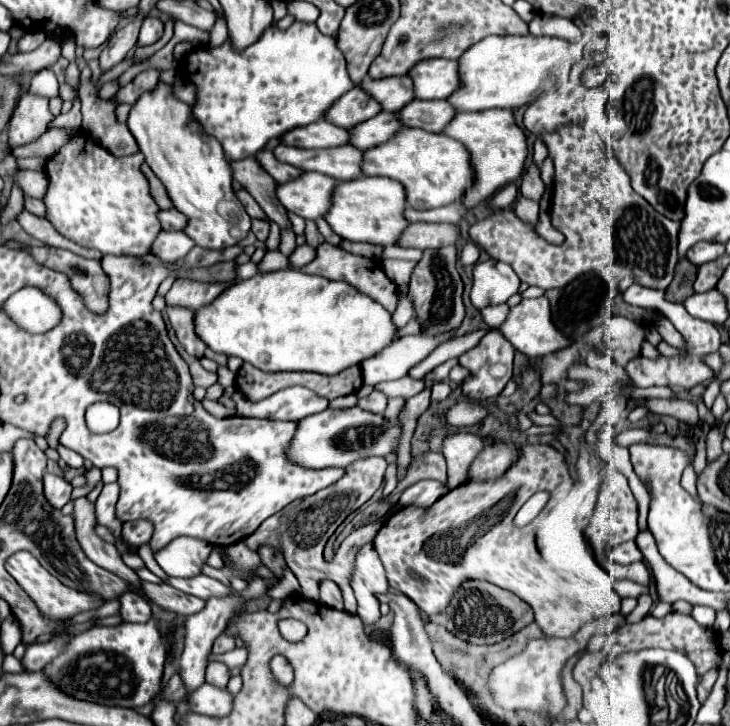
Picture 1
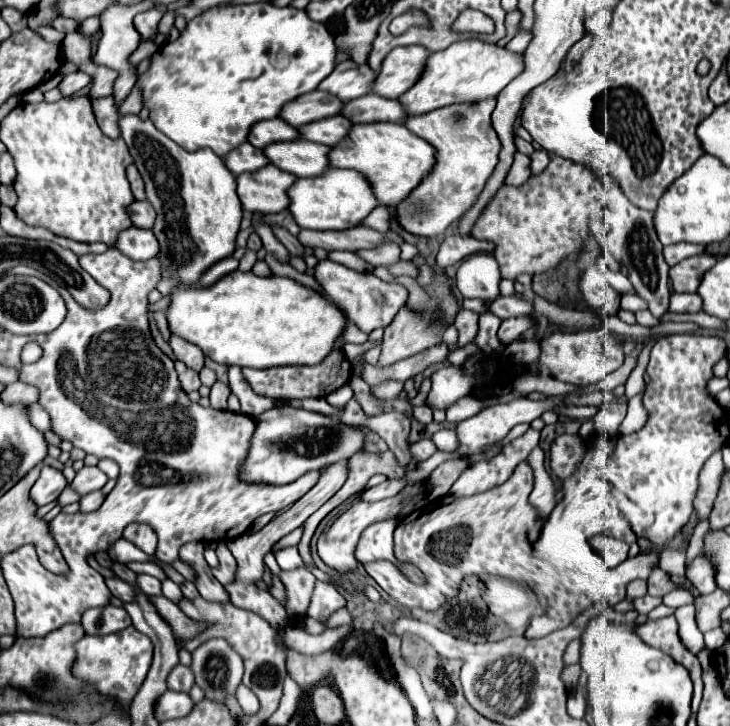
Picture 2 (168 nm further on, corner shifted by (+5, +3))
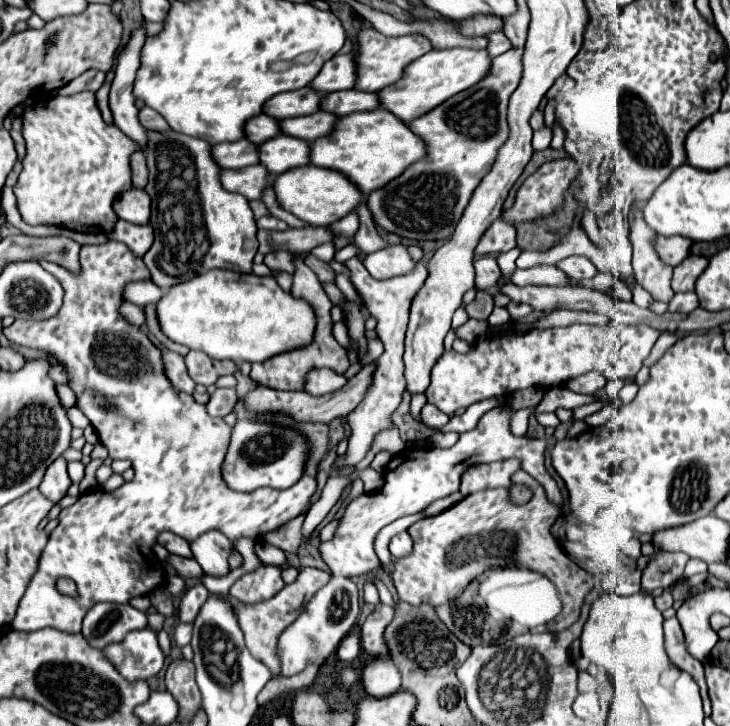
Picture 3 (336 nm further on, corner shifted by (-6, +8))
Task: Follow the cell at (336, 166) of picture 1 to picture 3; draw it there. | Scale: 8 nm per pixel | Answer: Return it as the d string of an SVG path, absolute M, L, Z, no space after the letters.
M278 134L274 140L266 140L260 148L260 164L270 174L282 174L284 170L306 166L310 162L310 144L306 140Z

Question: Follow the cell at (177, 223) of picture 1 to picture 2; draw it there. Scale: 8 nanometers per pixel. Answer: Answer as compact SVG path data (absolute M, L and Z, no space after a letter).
M135 201L135 203L129 207L129 215L131 215L135 227L151 229L157 213L155 213L155 209L149 205L149 201Z

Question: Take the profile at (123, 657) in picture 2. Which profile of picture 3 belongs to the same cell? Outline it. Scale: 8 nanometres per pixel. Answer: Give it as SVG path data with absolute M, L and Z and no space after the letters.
M150 628L130 632L124 642L104 648L104 654L128 680L146 680L164 666L164 654L158 646L156 632Z

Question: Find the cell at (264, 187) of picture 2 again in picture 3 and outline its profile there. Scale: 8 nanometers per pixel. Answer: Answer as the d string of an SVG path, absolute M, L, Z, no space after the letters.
M260 164L240 168L240 172L222 170L220 172L220 184L228 192L242 194L246 200L260 200L262 188L268 186L268 170Z

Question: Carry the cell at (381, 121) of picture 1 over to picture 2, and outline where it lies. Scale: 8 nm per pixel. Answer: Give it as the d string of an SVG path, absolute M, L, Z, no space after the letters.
M337 115L337 117L329 117L329 119L321 119L321 121L303 125L299 129L301 129L303 139L317 141L317 143L323 143L327 147L333 147L333 145L341 143L341 139L345 139L349 135L351 127L353 127L353 123L347 117Z

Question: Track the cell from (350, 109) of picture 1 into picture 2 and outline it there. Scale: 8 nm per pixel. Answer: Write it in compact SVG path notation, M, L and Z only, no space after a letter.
M313 91L297 97L297 101L291 101L289 105L283 107L281 119L285 119L293 127L303 127L313 121L321 121L333 115L341 115L343 101L333 97L331 93L325 91Z

